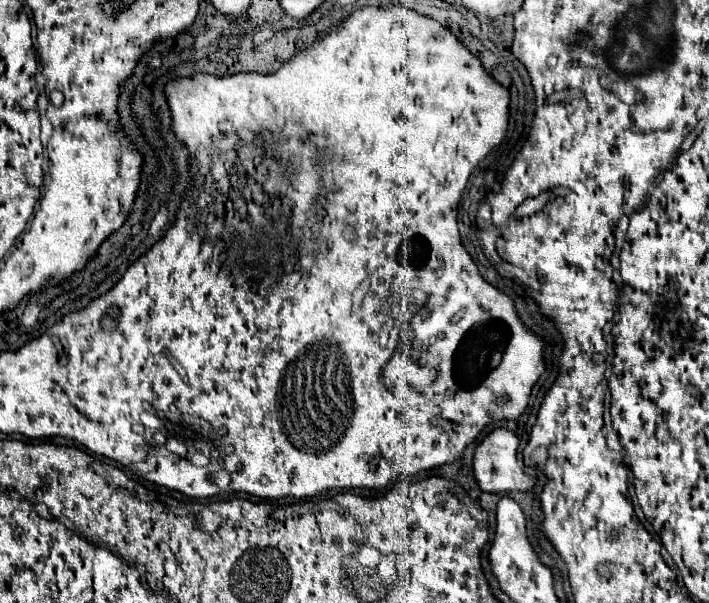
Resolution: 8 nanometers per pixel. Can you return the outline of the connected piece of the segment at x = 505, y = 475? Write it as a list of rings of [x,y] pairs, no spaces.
[[[497,428],[483,438],[483,442],[475,450],[475,460],[473,460],[473,472],[475,472],[477,484],[483,492],[491,492],[491,494],[513,492],[513,490],[525,492],[537,484],[537,478],[529,476],[519,466],[517,448],[519,448],[519,438],[511,430],[505,430],[505,428]]]

